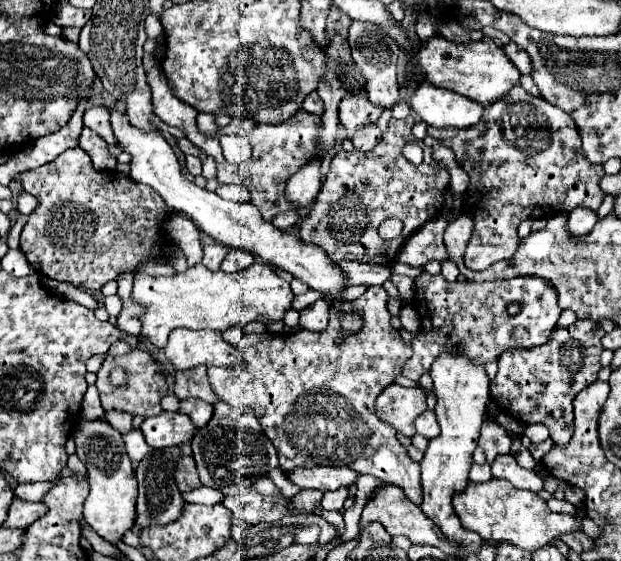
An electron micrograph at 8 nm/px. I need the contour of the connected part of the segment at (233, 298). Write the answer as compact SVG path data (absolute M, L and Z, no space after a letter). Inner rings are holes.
M255 262L253 266L233 274L225 274L221 270L211 272L199 264L183 274L159 278L139 276L135 280L133 298L147 306L147 314L141 316L141 334L149 338L157 348L167 344L167 336L175 328L213 328L223 332L231 326L247 326L253 320L263 324L283 320L295 298L289 282L279 278L275 270L263 262Z

